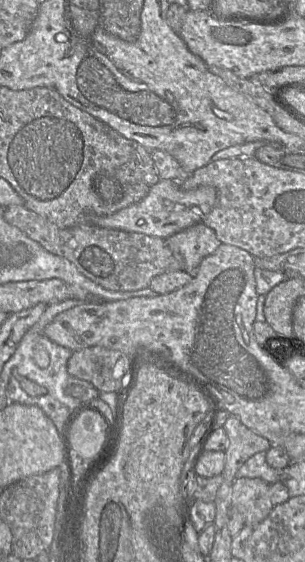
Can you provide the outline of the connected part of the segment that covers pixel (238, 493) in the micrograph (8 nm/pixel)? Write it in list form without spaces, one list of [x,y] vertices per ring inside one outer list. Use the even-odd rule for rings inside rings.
[[[239,478],[232,486],[232,505],[244,518],[244,526],[265,520],[274,508],[270,485],[259,478]]]

